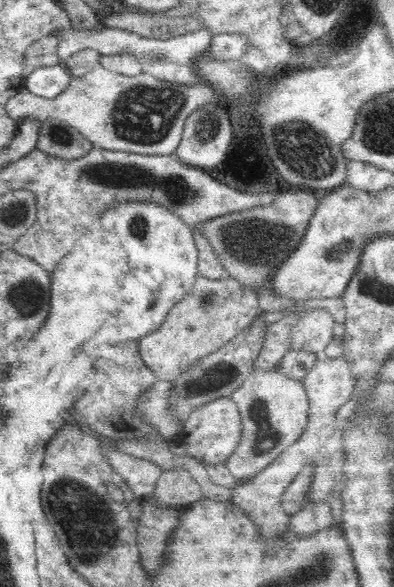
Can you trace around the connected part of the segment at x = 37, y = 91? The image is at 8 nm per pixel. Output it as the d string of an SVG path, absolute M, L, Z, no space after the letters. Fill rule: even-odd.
M60 63L36 68L28 75L24 86L36 96L52 99L68 88L71 79L66 67Z

